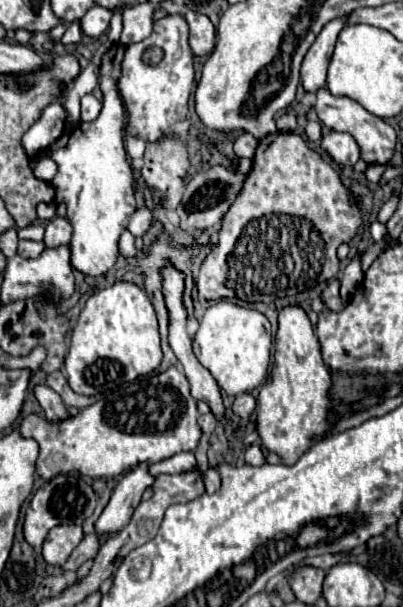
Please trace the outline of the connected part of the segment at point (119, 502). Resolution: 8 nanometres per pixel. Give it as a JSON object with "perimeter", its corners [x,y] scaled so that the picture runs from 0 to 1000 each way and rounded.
{"perimeter":[[[345,763],[335,776],[325,773],[280,806],[270,832],[256,839],[251,852],[236,862],[236,871],[246,881],[256,878],[285,878],[300,875],[320,852],[330,848],[330,839],[350,829],[350,815],[365,802],[375,802],[385,792],[385,783],[370,779],[370,763]]]}

